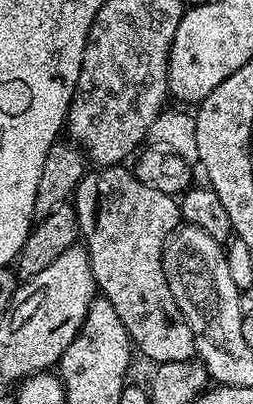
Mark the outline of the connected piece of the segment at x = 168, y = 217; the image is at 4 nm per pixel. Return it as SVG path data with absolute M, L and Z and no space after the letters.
M120 164L84 173L73 195L73 205L79 221L81 242L89 256L98 293L107 298L109 304L113 304L132 343L138 349L139 346L143 349L145 357L155 358L159 362L188 361L195 354L195 339L191 337L191 330L186 322L173 317L173 303L171 295L167 293L163 271L163 246L167 243L167 237L181 225L178 201L170 194L141 184L135 173L126 165Z

